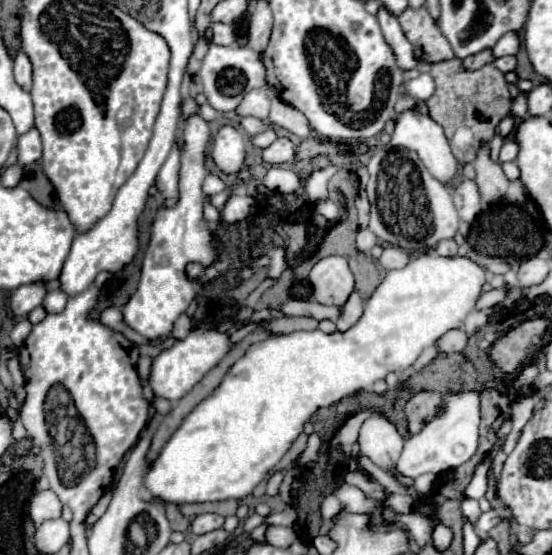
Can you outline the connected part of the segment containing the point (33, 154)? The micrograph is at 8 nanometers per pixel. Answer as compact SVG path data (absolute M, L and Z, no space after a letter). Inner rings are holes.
M31 130L17 142L17 164L25 168L37 160L41 160L41 138L37 130Z

